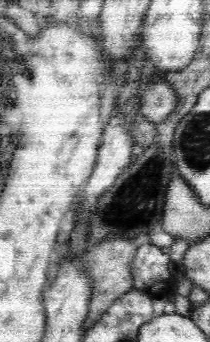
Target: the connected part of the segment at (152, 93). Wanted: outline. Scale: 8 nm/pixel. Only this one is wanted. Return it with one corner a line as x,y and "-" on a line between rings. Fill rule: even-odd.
163,80
154,81
154,85
150,85
142,95
139,95
137,105
140,115
157,124
174,111
175,106
178,105
178,98
170,83

